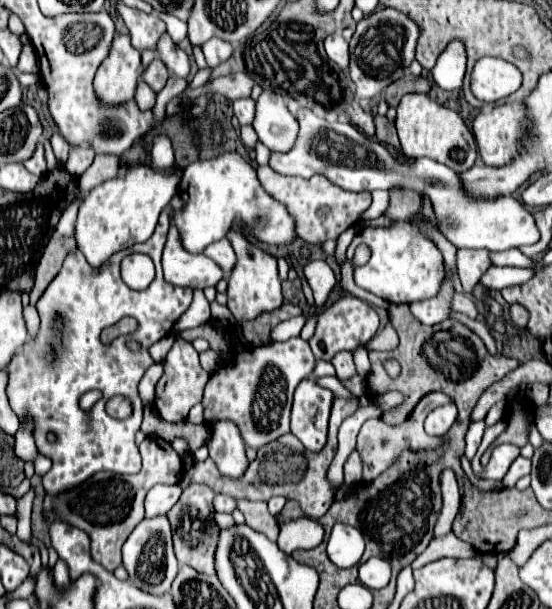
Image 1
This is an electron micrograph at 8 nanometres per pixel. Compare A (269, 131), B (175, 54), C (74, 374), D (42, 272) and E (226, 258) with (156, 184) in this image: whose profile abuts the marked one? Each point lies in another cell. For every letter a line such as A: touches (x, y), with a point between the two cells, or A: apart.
A: apart
B: apart
C: touches (121, 249)
D: touches (75, 241)
E: apart

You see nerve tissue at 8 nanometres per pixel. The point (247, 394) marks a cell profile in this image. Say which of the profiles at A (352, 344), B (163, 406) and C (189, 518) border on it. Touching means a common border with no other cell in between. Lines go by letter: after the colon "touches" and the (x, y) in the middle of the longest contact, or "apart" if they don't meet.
A: touches (311, 350)
B: touches (204, 388)
C: apart

